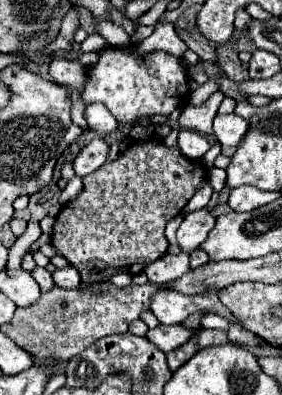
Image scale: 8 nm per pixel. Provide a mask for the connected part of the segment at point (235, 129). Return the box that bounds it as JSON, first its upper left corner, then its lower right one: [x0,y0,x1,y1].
[213,113,247,147]

